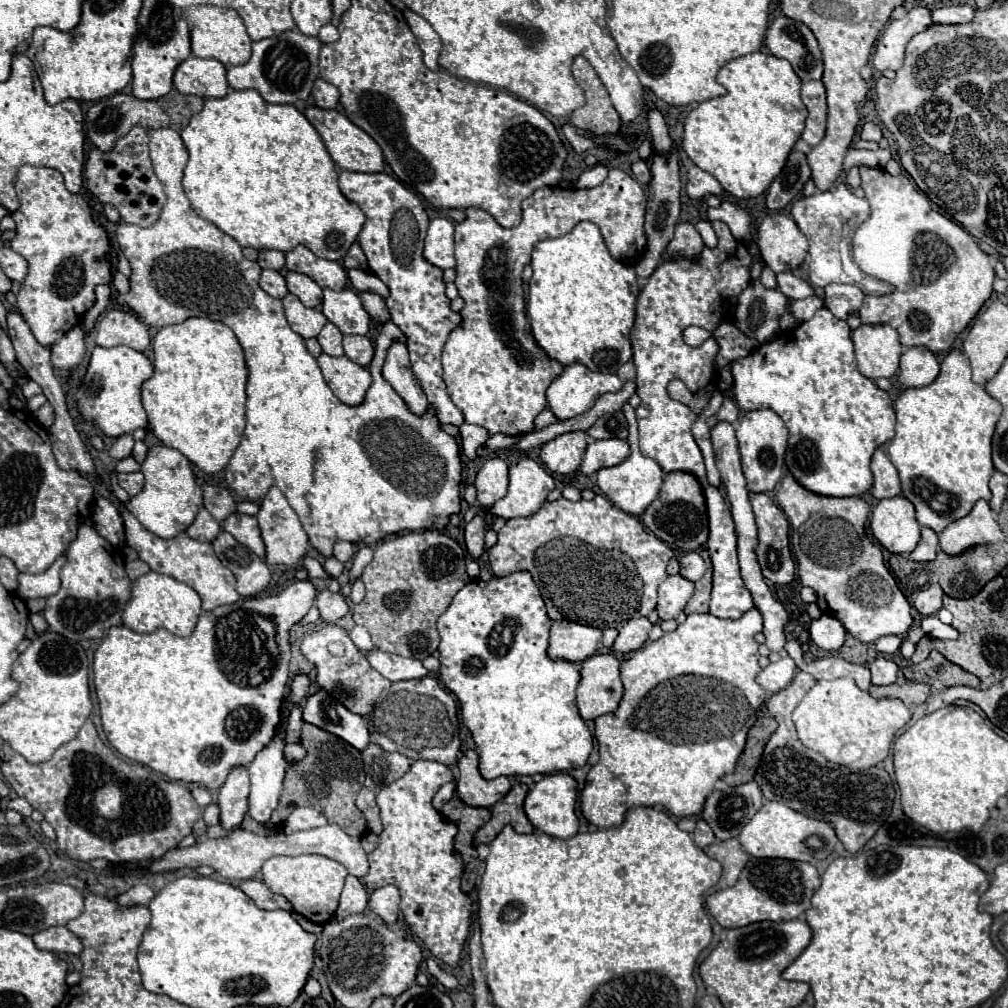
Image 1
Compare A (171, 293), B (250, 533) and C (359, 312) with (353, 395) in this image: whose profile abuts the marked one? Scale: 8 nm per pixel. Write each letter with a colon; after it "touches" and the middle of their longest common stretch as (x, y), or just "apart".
A: touches (335, 394)
B: apart
C: apart

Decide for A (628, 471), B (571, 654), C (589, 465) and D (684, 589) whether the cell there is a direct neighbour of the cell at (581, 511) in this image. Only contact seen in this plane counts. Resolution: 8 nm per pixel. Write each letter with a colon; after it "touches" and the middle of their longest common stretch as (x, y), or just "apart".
A: touches (617, 505)
B: touches (579, 622)
C: apart
D: touches (657, 591)

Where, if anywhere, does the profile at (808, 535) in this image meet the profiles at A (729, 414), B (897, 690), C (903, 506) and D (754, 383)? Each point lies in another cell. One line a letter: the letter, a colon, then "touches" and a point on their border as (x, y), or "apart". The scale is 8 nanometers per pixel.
A: apart
B: apart
C: touches (878, 545)
D: touches (814, 492)

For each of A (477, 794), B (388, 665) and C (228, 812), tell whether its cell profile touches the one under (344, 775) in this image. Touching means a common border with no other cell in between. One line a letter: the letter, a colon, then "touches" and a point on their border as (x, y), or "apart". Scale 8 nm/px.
A: apart
B: apart
C: touches (243, 820)

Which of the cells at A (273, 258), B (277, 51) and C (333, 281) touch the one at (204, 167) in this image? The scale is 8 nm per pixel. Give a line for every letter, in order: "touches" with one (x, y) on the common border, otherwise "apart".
A: touches (274, 249)
B: touches (263, 97)
C: touches (313, 253)

